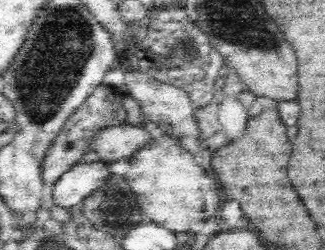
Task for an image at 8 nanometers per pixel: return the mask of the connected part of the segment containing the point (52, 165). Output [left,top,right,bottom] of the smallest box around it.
[41,84,127,197]

